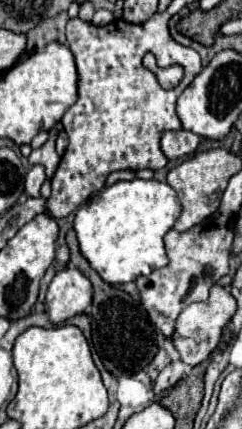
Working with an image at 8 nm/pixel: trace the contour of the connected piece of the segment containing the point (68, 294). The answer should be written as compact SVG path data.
M74 265L58 271L48 285L46 293L46 311L54 325L64 323L66 319L84 313L92 303L92 285Z

